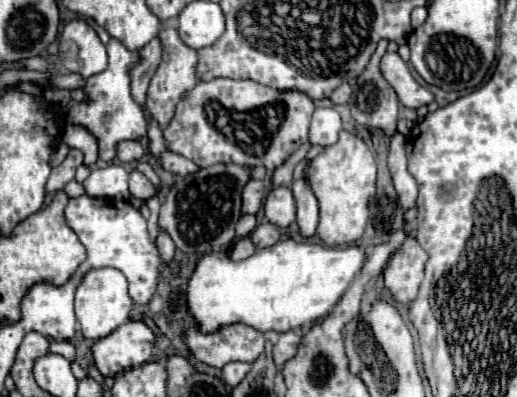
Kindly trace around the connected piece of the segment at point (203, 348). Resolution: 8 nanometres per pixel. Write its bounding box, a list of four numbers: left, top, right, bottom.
[182,316,266,368]

